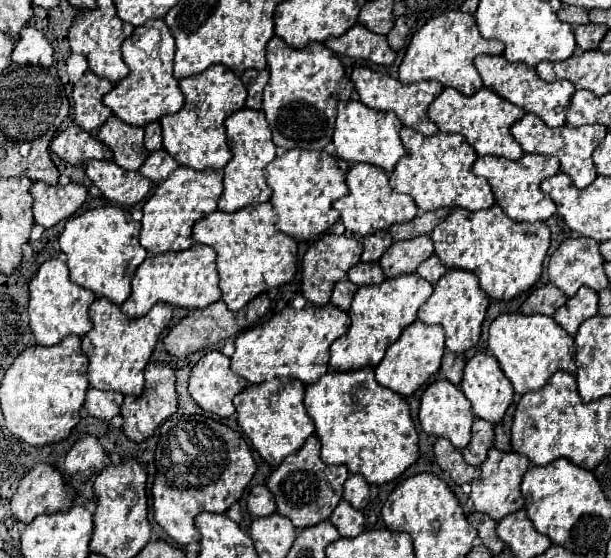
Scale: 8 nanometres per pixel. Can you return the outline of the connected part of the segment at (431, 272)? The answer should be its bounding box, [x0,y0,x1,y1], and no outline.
[418,255,446,283]

